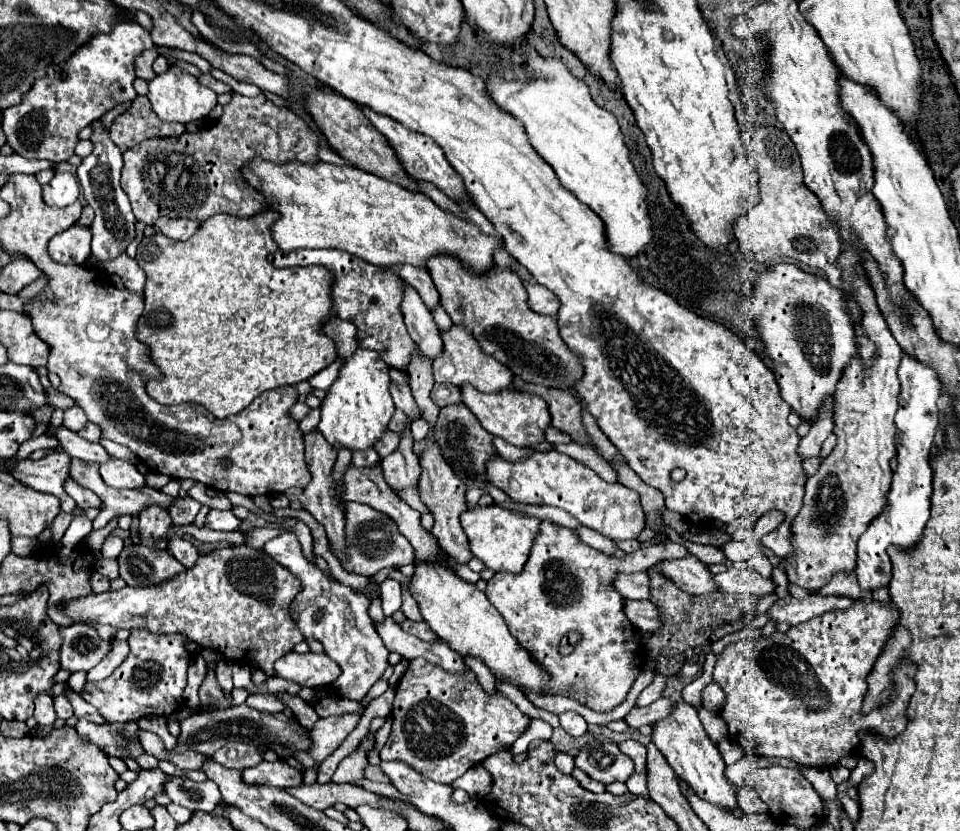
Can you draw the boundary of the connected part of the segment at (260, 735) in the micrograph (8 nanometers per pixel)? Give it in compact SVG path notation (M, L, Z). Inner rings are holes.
M247 705L239 707L227 707L207 713L195 713L189 719L181 723L181 735L177 739L175 749L193 749L203 755L213 755L217 749L221 749L225 743L247 743L247 745L263 745L279 755L279 759L291 759L295 753L309 753L311 739L309 731L299 725L297 719L285 713L269 715L261 713L257 709L251 709Z

